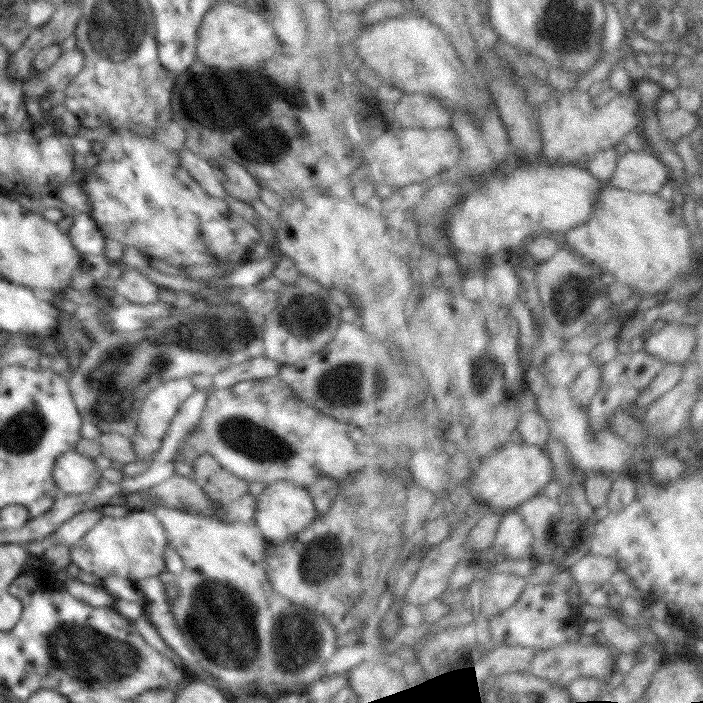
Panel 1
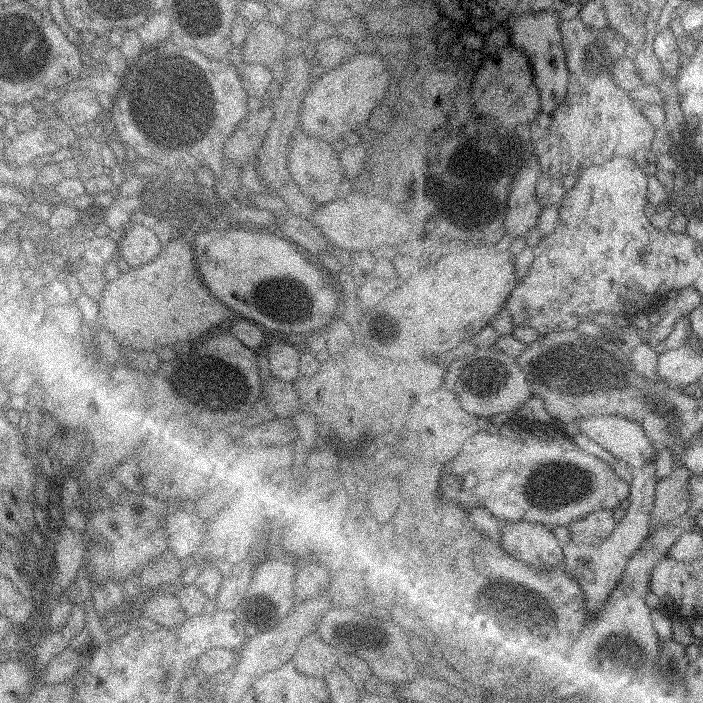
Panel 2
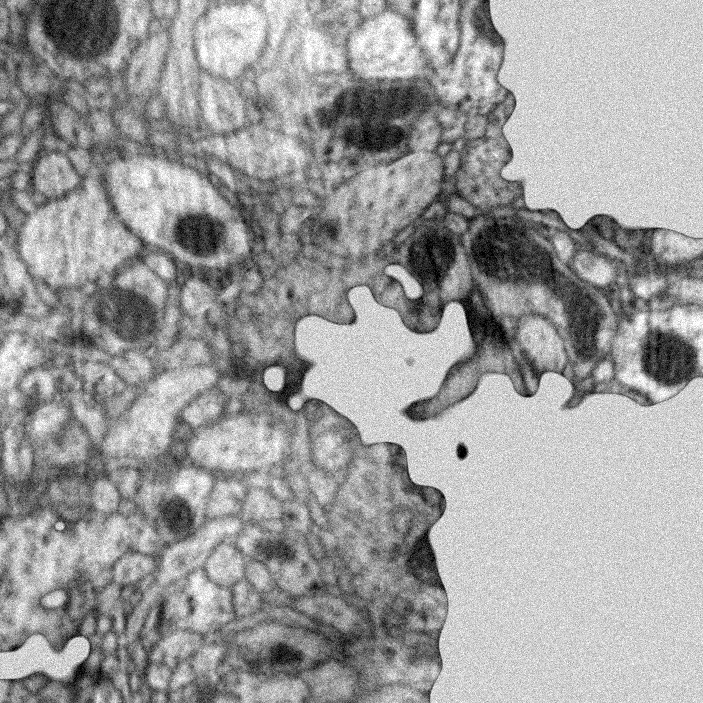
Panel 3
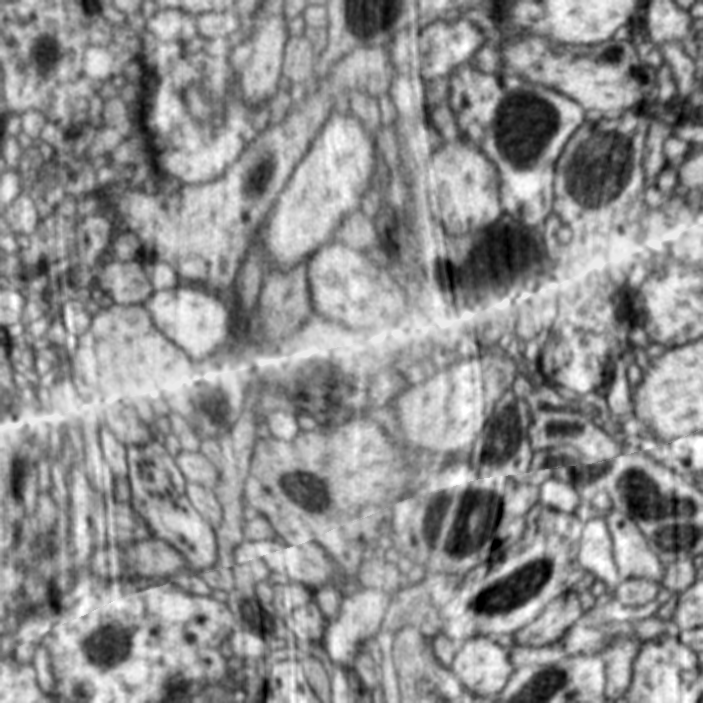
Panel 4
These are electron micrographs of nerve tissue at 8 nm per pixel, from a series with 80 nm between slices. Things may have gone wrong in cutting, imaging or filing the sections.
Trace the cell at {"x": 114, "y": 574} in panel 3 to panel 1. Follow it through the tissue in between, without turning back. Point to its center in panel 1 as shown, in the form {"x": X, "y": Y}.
{"x": 591, "y": 568}

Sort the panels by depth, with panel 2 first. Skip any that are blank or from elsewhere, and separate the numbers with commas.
2, 3, 1, 4

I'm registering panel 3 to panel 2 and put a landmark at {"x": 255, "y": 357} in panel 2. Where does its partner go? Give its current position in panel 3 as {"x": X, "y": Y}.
{"x": 165, "y": 290}

